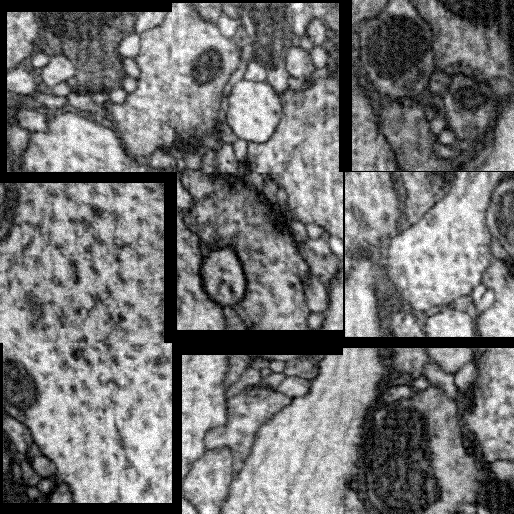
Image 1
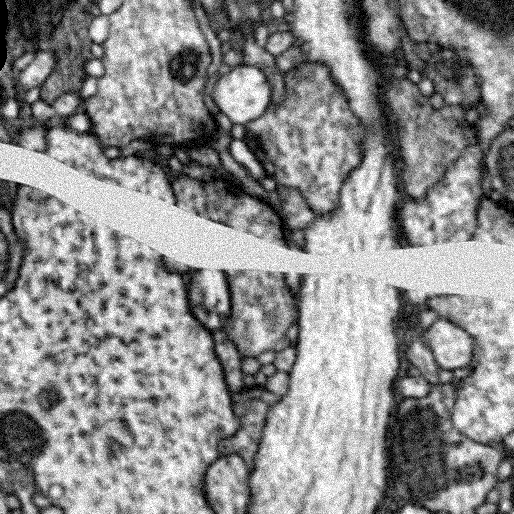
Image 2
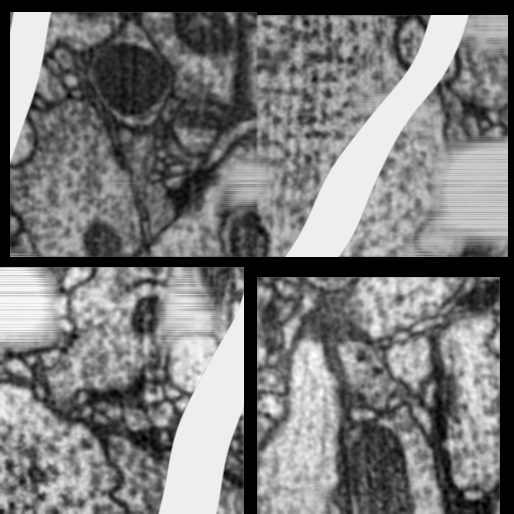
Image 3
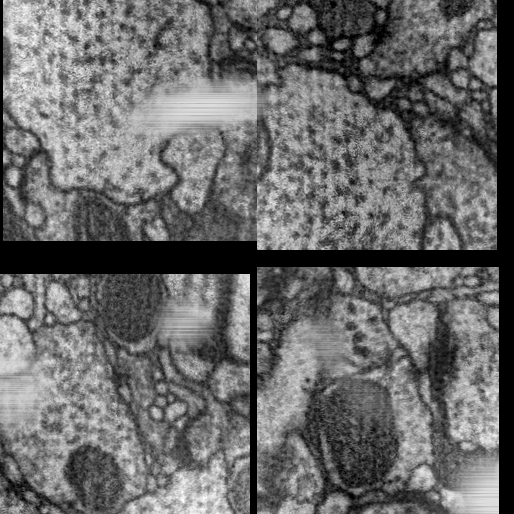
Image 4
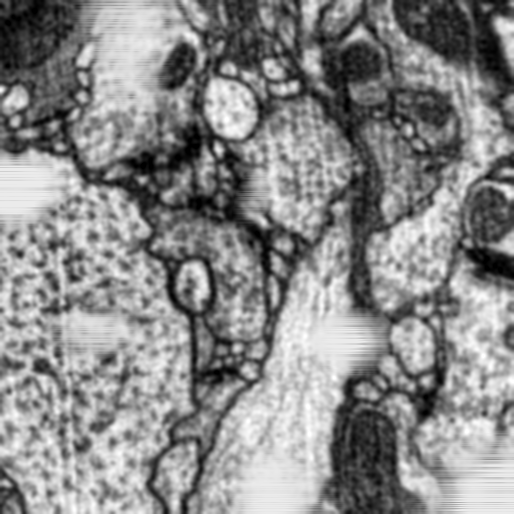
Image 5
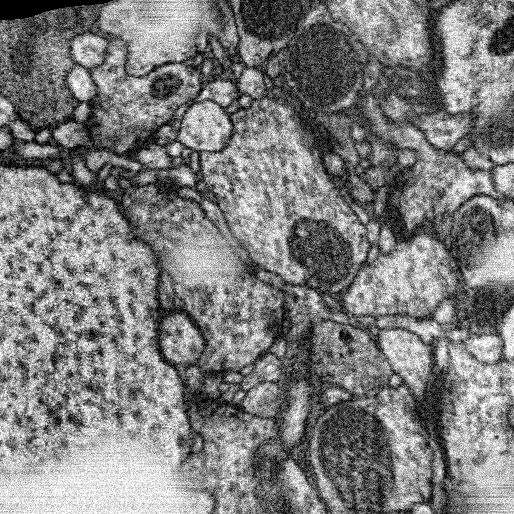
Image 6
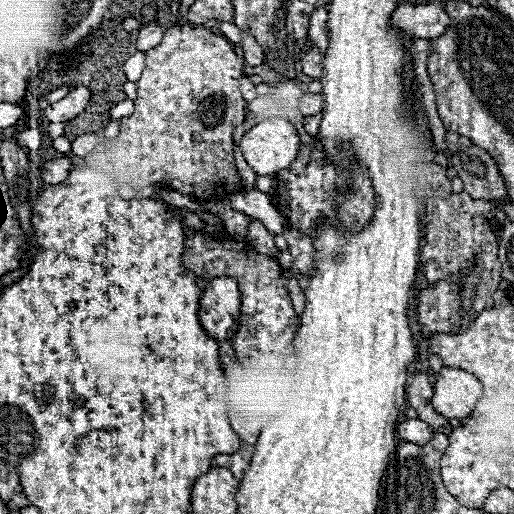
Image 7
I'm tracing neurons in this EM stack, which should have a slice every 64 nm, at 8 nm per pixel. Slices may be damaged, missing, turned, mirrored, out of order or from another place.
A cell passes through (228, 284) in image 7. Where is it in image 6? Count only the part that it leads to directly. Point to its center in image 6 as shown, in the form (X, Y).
(182, 342)

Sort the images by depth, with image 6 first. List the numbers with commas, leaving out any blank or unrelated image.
6, 4, 3, 1, 5, 2, 7

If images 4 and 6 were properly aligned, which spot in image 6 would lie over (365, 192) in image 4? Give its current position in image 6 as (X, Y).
(86, 281)

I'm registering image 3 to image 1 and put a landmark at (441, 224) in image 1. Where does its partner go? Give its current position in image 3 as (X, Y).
(173, 241)

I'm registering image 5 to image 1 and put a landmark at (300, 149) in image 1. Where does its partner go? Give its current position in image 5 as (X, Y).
(284, 150)

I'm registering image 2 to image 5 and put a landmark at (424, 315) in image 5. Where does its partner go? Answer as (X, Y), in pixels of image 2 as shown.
(450, 318)

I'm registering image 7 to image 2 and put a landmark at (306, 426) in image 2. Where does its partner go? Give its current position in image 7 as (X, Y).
(300, 446)

